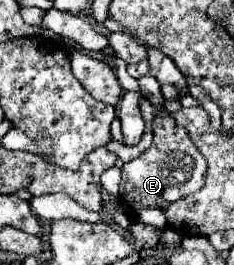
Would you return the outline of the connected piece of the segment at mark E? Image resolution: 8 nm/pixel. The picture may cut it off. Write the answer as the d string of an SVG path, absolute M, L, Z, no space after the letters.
M166 109L156 111L154 119L154 139L152 145L136 159L128 161L122 167L122 181L120 181L120 199L126 207L126 215L134 221L136 211L142 207L156 207L164 209L170 203L194 193L204 185L206 173L206 159L198 153L198 147L190 141L186 129L178 127L172 119L172 113Z

